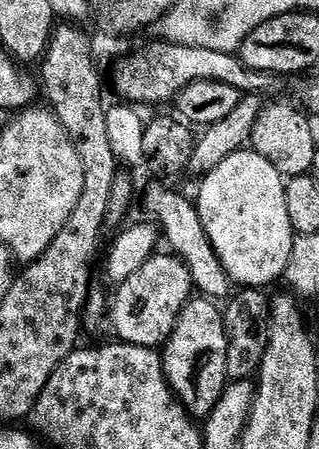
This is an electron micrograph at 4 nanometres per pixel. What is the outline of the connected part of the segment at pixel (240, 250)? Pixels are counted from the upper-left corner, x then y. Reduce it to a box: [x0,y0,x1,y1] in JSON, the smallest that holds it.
[196,149,296,289]

